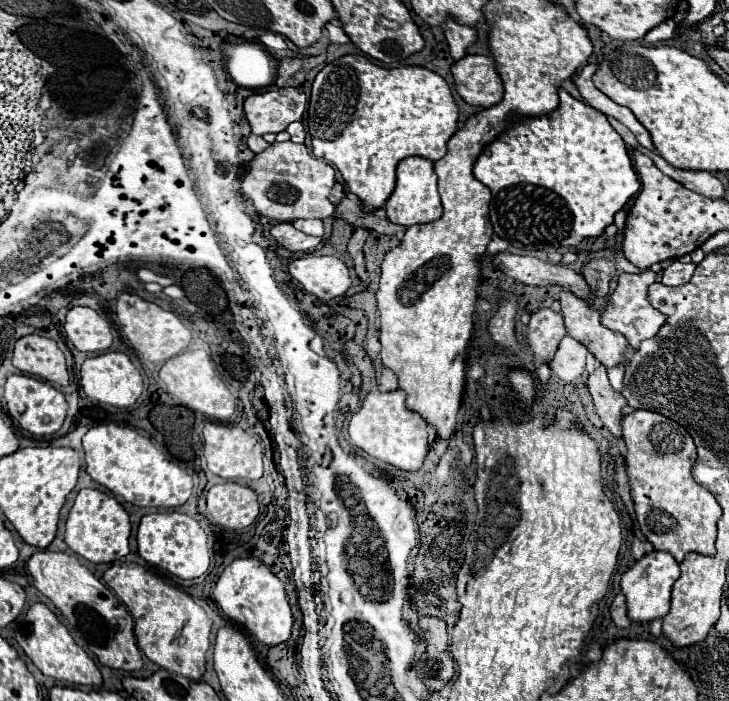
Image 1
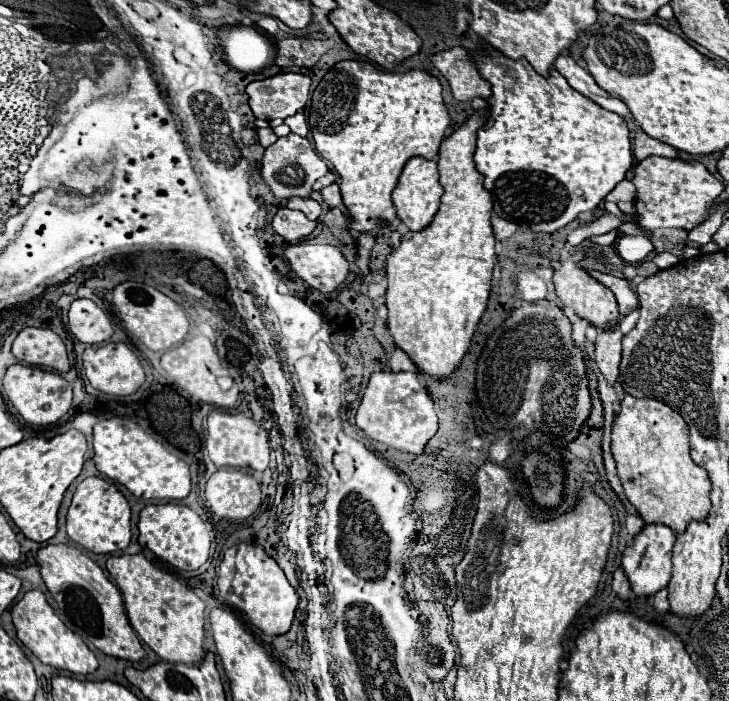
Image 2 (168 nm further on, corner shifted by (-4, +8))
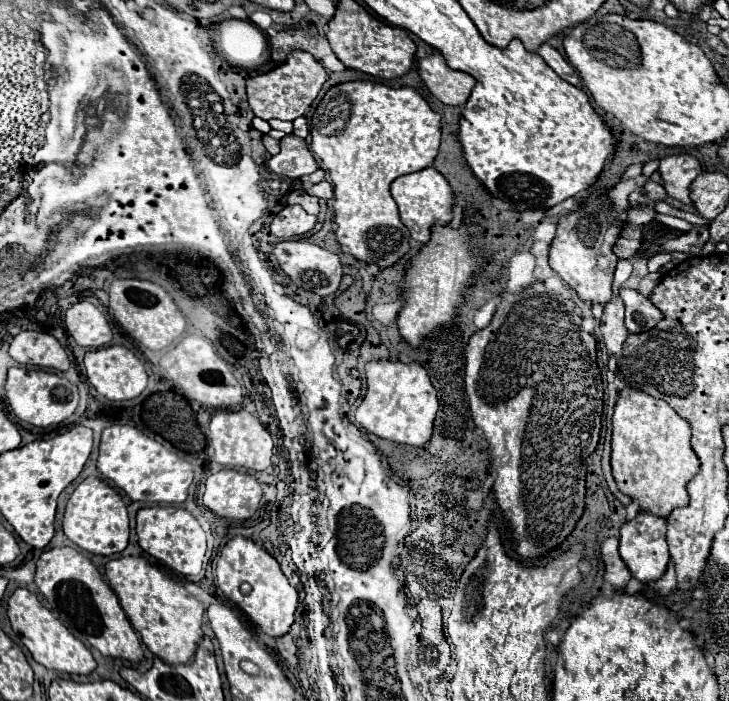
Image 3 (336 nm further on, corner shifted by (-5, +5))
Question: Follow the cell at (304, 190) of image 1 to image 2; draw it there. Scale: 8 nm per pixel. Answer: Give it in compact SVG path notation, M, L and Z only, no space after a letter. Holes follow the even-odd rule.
M289 134L279 138L273 146L265 148L263 160L261 160L261 180L269 186L273 196L277 200L291 200L291 198L311 198L313 184L329 172L323 158L317 156L317 152L311 148L309 140L297 134ZM287 166L297 166L301 170L283 170Z

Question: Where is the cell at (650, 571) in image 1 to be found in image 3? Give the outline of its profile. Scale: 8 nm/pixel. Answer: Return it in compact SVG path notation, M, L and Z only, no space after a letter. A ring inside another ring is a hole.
M640 511L634 519L626 521L620 527L620 557L638 581L660 579L660 575L666 571L666 565L670 561L670 553L666 545L666 519Z

